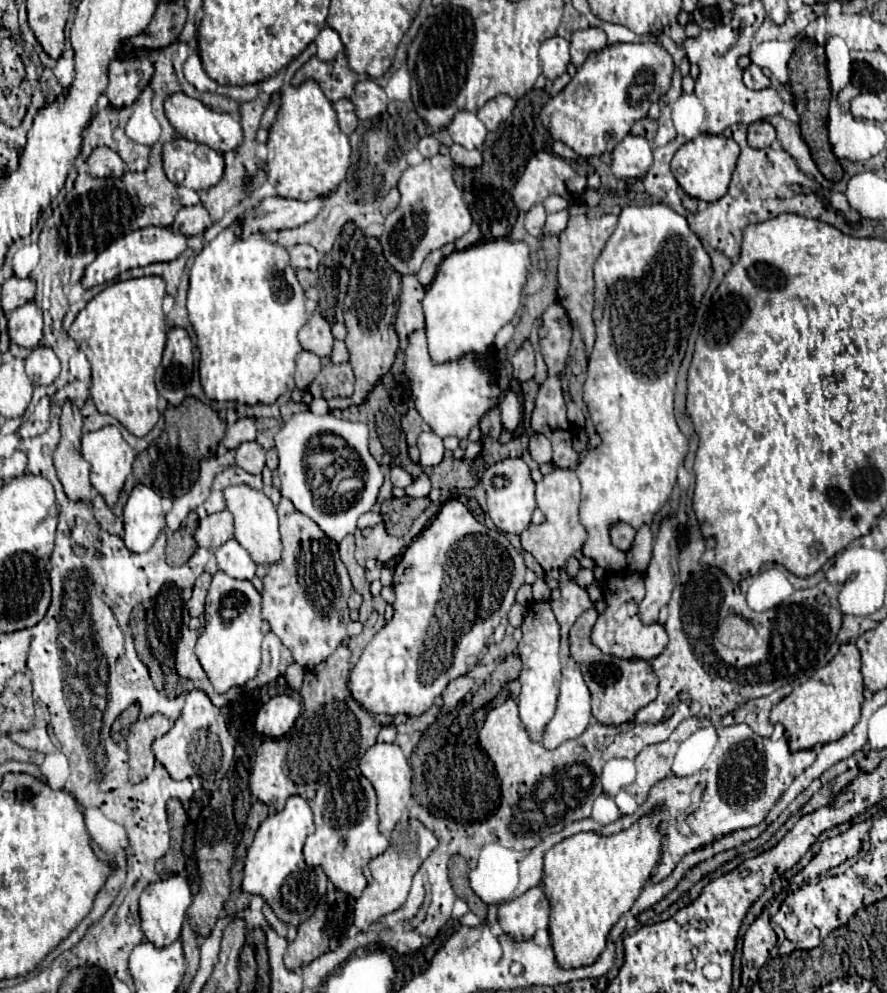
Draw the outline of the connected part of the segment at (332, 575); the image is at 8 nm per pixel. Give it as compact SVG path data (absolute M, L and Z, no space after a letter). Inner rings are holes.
M292 511L280 519L280 535L284 543L282 559L268 565L268 573L262 577L262 611L260 617L268 621L270 631L280 637L280 641L290 649L294 661L304 669L316 667L320 661L328 659L336 647L346 639L346 625L350 623L348 615L348 597L352 593L352 583L346 571L346 565L340 561L338 545L306 515Z

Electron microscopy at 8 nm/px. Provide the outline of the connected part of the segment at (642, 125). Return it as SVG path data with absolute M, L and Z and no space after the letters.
M644 117L644 119L640 119L640 121L636 121L636 125L632 127L632 135L642 135L642 137L648 137L648 141L652 141L654 139L654 135L656 135L656 129L658 129L658 123L654 121L654 119L650 119L650 117Z

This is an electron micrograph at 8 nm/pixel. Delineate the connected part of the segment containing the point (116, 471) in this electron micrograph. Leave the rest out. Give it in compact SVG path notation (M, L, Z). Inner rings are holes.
M106 425L98 431L88 431L88 433L82 435L82 455L92 465L90 467L92 487L104 497L108 507L112 507L118 501L118 495L124 487L124 481L132 471L132 461L136 457L134 449L124 441L122 433L114 425Z

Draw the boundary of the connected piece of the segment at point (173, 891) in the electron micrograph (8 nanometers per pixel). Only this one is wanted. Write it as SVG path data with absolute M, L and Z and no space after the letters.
M170 875L168 879L160 879L156 883L150 883L142 895L140 895L140 917L142 917L142 931L146 933L148 941L154 945L170 945L172 941L180 939L182 921L186 917L186 911L192 903L192 893L188 879L184 875Z

